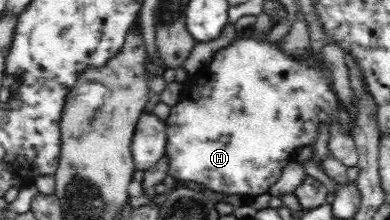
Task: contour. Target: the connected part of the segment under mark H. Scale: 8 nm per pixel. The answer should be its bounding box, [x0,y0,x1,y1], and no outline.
[163,39,338,196]

